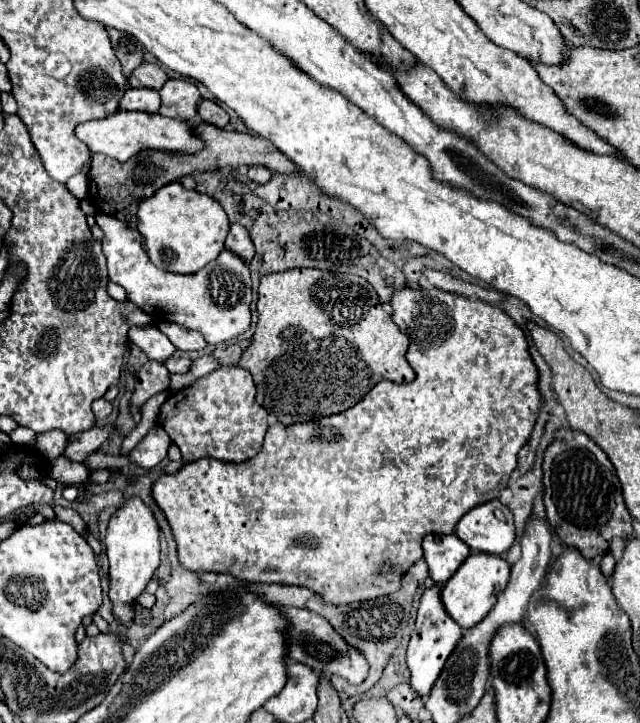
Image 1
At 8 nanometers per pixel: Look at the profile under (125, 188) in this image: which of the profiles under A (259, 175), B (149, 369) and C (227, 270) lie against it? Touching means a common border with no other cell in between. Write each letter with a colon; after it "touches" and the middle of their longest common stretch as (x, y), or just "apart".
A: touches (263, 166)
B: apart
C: touches (106, 214)

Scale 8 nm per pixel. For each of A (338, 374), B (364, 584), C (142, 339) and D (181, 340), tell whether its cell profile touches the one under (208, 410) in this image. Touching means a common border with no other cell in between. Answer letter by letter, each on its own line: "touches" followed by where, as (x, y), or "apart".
A: touches (255, 386)
B: touches (231, 462)
C: apart
D: apart

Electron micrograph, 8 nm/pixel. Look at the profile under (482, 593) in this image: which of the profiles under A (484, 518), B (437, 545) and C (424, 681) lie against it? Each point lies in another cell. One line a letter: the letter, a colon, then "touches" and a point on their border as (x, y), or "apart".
A: touches (487, 553)
B: touches (456, 570)
C: touches (447, 612)

